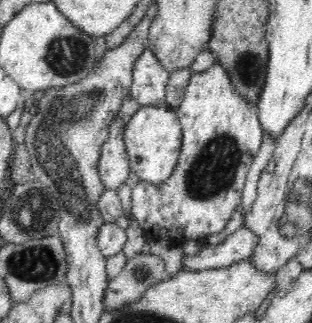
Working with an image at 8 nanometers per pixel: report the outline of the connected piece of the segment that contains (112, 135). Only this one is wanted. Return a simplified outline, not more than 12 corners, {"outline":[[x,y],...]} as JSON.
{"outline":[[116,115],[101,150],[98,170],[106,189],[129,177],[126,123]]}

